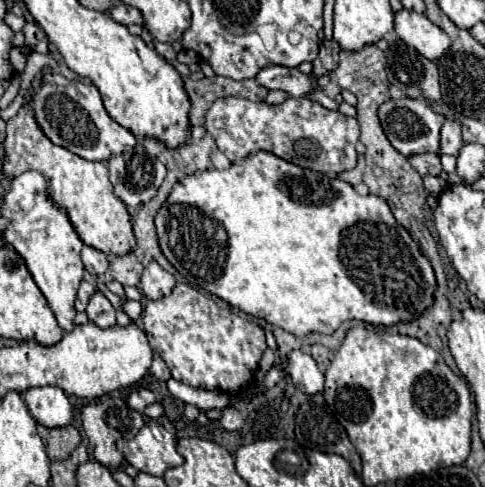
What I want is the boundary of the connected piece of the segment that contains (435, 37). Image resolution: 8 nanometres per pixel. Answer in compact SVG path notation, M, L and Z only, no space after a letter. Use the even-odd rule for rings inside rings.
M401 10L395 14L395 32L405 44L413 46L421 56L429 60L439 60L451 46L449 36L425 14Z

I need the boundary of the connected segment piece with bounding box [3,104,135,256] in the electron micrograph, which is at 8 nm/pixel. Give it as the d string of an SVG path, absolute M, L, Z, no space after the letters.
M29 104L21 106L17 116L7 122L3 160L3 172L7 176L17 176L27 170L37 170L49 180L49 196L69 214L69 220L83 244L113 256L125 256L135 250L131 216L127 212L127 206L115 196L115 192L111 192L107 166L103 162L83 160L77 154L51 144L43 132L39 132Z

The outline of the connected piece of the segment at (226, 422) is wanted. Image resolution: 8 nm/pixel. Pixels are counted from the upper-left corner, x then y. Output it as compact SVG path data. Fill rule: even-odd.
M223 408L223 416L221 416L221 426L227 430L227 432L235 432L243 426L243 418L239 414L239 410L235 408Z

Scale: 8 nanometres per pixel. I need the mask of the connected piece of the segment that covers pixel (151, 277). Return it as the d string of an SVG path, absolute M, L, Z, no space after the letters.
M151 262L141 276L141 292L149 300L159 300L167 294L171 294L171 288L175 286L175 278L163 270L157 262Z

